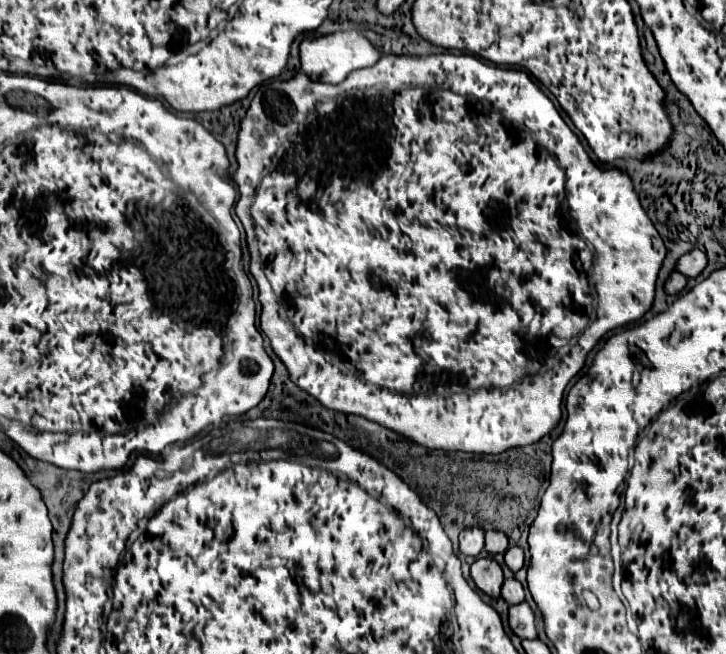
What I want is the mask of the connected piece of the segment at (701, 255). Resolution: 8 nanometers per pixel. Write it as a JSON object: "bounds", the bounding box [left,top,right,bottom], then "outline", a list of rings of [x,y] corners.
{"bounds":[678,250,708,278],"outline":[[[692,250],[678,260],[678,270],[688,278],[696,278],[708,266],[708,256],[702,250]]]}

